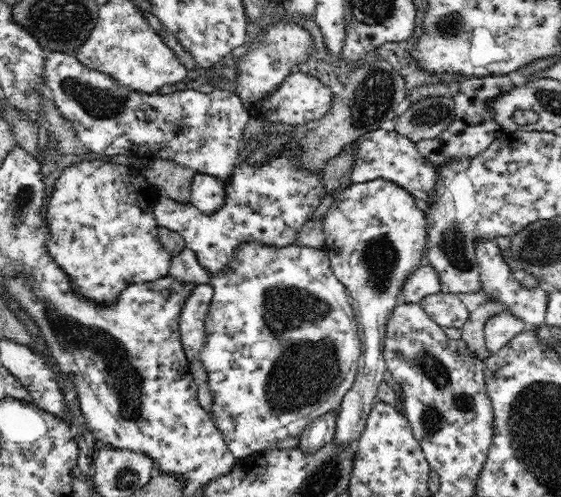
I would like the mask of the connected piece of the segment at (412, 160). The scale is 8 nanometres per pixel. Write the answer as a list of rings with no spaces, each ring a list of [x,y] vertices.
[[[379,128],[367,132],[349,147],[353,147],[354,162],[350,170],[351,183],[359,184],[371,180],[384,179],[392,181],[410,192],[422,205],[430,204],[433,189],[438,177],[435,167],[420,155],[416,143],[397,131]]]

